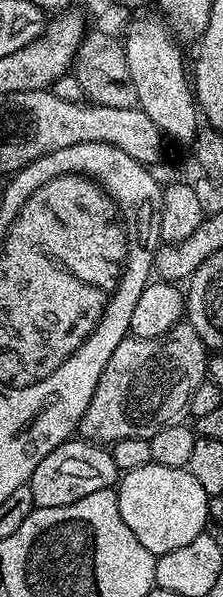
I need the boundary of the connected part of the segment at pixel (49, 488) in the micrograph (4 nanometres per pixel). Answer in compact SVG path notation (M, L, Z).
M70 439L64 441L59 447L55 447L55 451L51 451L51 455L47 455L47 459L43 459L43 463L39 463L39 467L35 467L28 486L33 496L34 506L42 509L43 507L63 507L67 503L75 503L79 499L84 499L86 495L92 495L94 491L114 488L118 481L119 471L115 467L115 459L108 448L84 439Z

